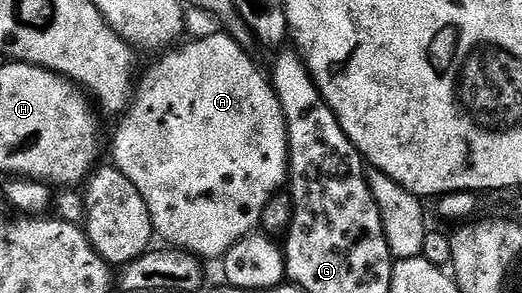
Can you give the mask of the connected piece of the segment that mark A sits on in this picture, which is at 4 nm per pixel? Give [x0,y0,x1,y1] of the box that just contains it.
[110,32,290,260]

